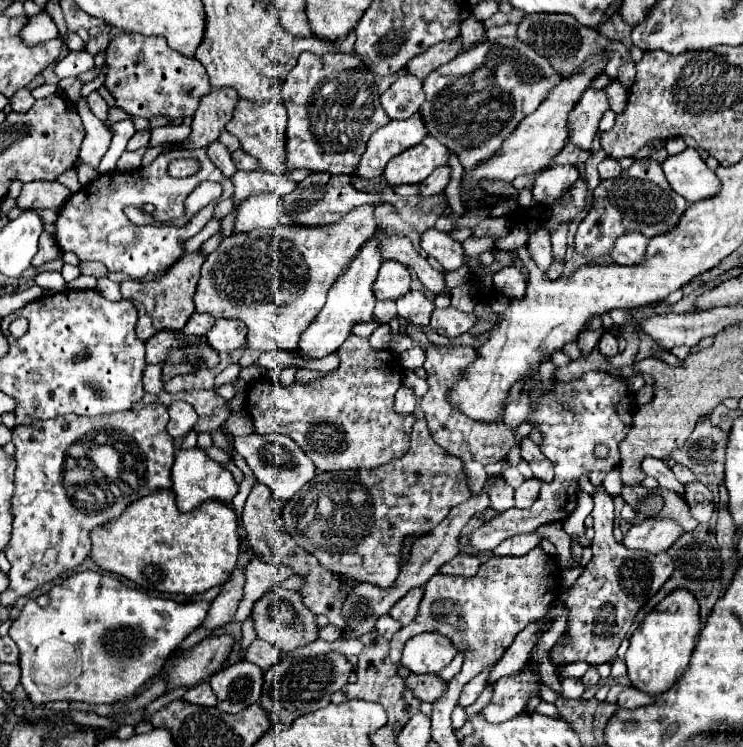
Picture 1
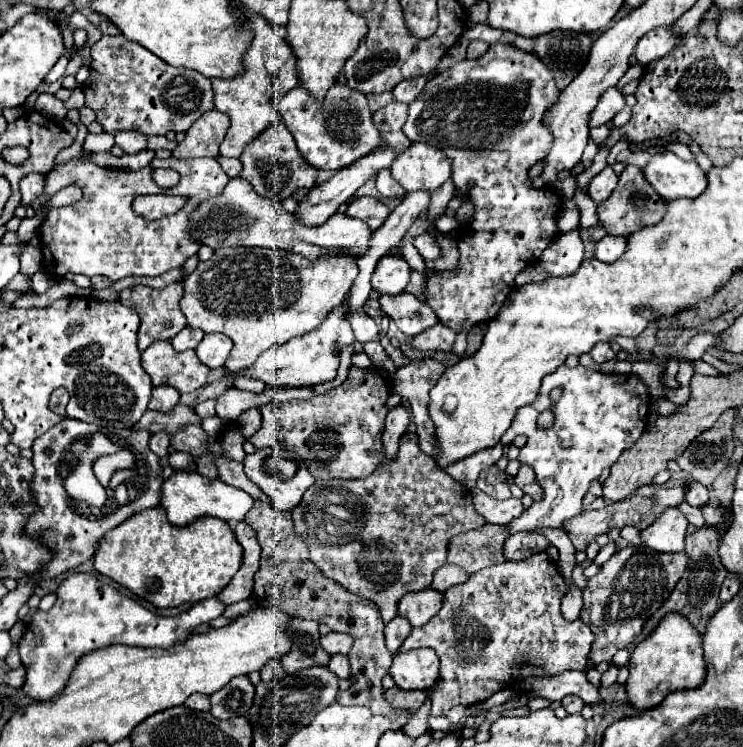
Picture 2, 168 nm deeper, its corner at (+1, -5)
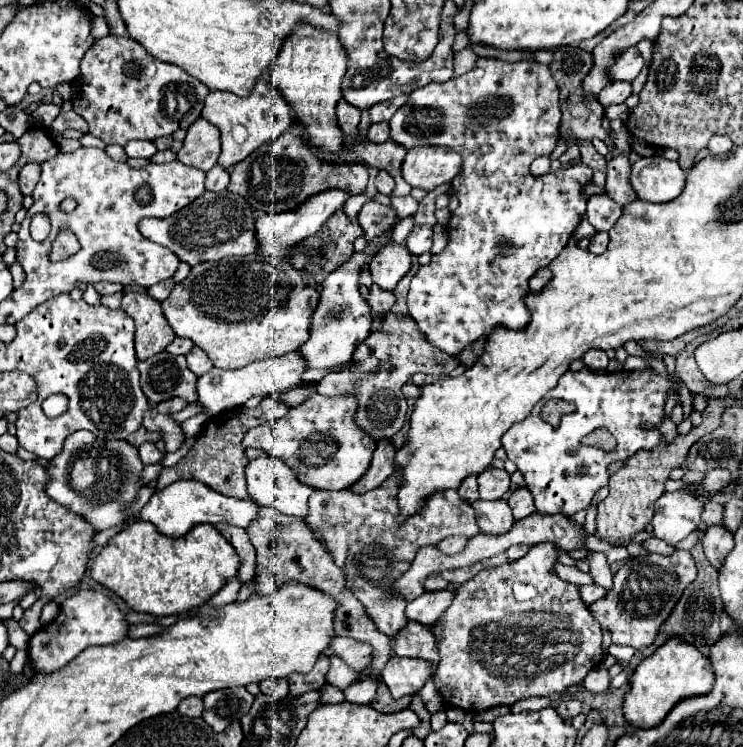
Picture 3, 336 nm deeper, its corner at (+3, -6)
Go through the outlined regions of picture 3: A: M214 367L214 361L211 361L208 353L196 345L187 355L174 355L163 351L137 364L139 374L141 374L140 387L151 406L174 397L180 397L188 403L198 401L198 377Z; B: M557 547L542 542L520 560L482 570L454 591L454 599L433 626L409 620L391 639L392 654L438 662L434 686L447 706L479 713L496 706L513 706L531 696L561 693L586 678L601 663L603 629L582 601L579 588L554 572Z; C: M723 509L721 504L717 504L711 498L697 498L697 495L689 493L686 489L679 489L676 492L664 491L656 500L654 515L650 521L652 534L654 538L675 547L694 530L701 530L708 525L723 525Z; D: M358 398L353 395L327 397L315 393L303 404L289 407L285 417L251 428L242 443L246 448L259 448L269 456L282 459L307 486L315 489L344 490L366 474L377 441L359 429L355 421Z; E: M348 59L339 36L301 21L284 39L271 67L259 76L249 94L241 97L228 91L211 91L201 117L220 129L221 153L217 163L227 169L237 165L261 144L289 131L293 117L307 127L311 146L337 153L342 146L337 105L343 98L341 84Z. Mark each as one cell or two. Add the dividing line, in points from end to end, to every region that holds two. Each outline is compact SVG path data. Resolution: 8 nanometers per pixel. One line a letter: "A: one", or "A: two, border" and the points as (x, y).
A: two, border (185, 355), (186, 364), (198, 376)
B: two, border (431, 627), (430, 630), (435, 640), (438, 661)
C: two, border (703, 499), (700, 512), (701, 527)
D: one
E: two, border (268, 70), (270, 83), (287, 101), (293, 116)

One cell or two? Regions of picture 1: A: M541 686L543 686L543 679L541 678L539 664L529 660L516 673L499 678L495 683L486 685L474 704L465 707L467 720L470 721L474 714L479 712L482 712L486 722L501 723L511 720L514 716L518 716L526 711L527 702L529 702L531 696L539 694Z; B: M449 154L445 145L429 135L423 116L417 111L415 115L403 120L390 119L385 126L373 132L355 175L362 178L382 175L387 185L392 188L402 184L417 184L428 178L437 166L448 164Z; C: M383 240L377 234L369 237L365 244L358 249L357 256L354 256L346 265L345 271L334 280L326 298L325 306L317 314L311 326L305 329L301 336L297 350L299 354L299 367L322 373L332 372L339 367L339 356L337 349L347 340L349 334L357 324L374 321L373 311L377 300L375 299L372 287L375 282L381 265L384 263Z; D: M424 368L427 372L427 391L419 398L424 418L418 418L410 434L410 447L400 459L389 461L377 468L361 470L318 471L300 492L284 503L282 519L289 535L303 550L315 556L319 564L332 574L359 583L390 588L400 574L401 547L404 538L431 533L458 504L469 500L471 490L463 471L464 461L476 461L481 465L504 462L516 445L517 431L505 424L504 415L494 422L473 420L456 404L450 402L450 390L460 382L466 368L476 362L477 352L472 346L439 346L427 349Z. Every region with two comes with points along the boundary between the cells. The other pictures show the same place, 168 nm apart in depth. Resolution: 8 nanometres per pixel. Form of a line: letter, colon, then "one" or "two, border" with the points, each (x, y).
A: two, border (493, 683), (492, 697), (482, 711)
B: two, border (428, 135), (421, 141), (395, 155), (385, 165), (382, 175)
C: two, border (335, 352), (319, 358), (305, 359), (299, 357)
D: two, border (425, 417), (432, 439), (443, 449), (452, 455), (457, 455), (463, 461)

